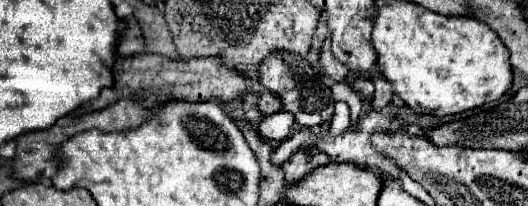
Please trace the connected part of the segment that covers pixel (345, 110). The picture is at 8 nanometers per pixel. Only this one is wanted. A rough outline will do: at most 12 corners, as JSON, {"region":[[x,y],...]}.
{"region":[[335,102],[330,133],[336,137],[351,125],[349,105]]}

